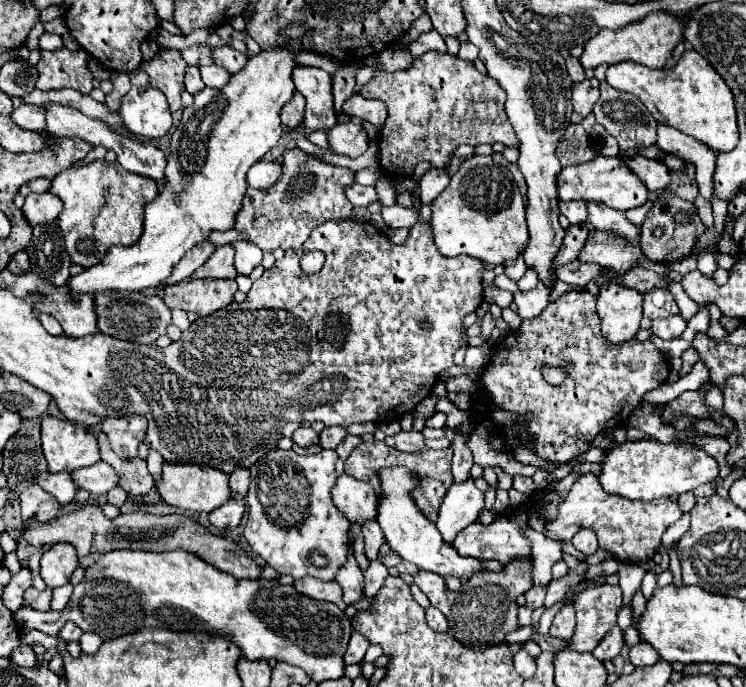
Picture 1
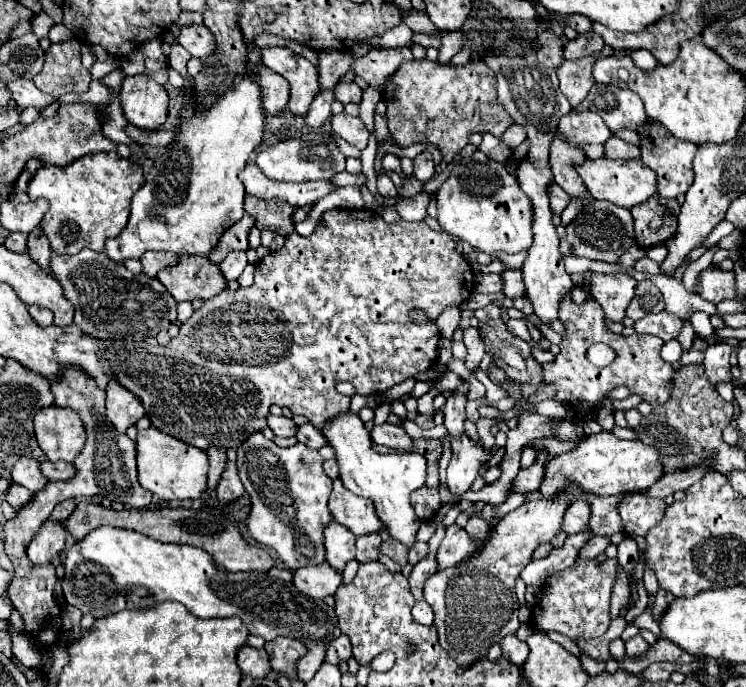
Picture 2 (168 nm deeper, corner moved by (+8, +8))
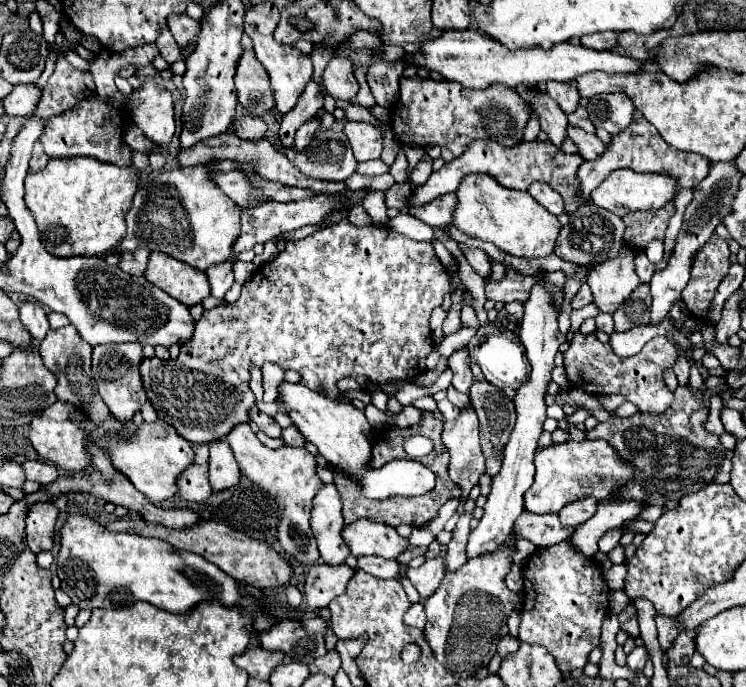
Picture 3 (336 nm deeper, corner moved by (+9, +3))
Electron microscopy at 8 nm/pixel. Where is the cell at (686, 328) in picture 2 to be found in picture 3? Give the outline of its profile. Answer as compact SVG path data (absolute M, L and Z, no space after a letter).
M679 355L677 363L673 365L673 371L675 371L675 375L677 375L679 385L681 385L681 387L687 385L687 381L689 381L689 361L685 359L685 355Z

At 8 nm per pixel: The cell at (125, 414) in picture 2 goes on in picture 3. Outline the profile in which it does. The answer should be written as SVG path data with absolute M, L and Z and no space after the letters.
M109 343L93 347L93 379L105 405L119 419L131 419L133 413L139 411L141 405L147 401L143 381L139 375L141 361L143 361L143 345L139 343Z

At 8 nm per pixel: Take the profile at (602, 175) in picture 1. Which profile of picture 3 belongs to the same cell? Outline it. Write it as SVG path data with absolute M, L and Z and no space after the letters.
M617 169L613 171L593 193L591 201L619 217L631 213L631 211L645 211L645 209L659 209L667 201L671 201L677 193L677 181L675 177L663 175L663 173L637 173L631 169Z

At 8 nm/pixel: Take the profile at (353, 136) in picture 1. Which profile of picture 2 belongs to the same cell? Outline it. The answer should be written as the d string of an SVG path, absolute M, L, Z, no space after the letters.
M338 114L330 118L330 128L336 136L344 138L350 146L356 146L358 150L364 150L368 144L368 128L358 116L348 116L348 114Z

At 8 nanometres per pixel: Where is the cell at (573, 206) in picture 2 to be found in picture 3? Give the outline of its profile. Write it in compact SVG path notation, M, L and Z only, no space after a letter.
M635 111L633 113L633 121L631 125L613 135L611 141L605 145L605 151L593 159L593 161L583 161L583 165L579 167L579 181L581 181L581 193L585 199L589 199L591 191L603 183L603 179L615 171L615 169L633 169L633 171L639 171L639 173L665 173L665 175L671 175L671 177L677 177L681 189L685 187L697 187L699 181L703 181L711 169L711 161L707 157L699 157L695 153L685 153L685 151L679 151L679 149L671 149L661 137L659 137L659 131L649 123L645 121L645 117Z

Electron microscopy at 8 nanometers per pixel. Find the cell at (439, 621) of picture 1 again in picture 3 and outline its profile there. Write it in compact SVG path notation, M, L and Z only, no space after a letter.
M415 603L407 609L403 621L409 625L409 627L417 627L417 629L423 629L425 625L425 611L423 611L423 605L421 603Z

